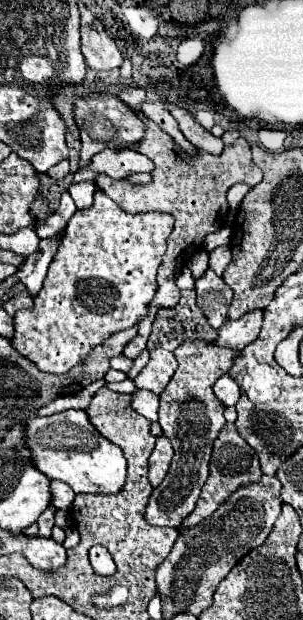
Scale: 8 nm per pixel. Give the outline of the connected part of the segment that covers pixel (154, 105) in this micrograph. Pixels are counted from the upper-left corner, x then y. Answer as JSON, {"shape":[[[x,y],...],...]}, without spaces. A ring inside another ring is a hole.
{"shape":[[[149,81],[143,89],[147,93],[147,99],[141,105],[141,109],[133,109],[133,111],[139,113],[139,117],[145,123],[145,139],[141,139],[139,143],[127,145],[127,147],[137,151],[137,153],[147,155],[155,163],[155,169],[151,171],[151,183],[141,185],[141,183],[131,183],[129,179],[115,181],[107,175],[99,175],[95,179],[95,185],[101,191],[105,191],[127,213],[163,211],[163,213],[171,213],[175,217],[175,229],[167,239],[167,253],[165,253],[163,263],[161,263],[159,273],[157,273],[157,283],[159,283],[157,295],[149,305],[149,315],[137,325],[139,327],[137,337],[123,351],[123,355],[129,357],[129,359],[137,359],[145,351],[145,345],[147,345],[147,339],[149,339],[149,333],[151,333],[157,311],[163,309],[163,307],[171,309],[171,307],[175,307],[175,303],[179,303],[181,291],[179,291],[179,287],[175,287],[175,267],[183,267],[183,263],[187,263],[191,259],[191,255],[195,255],[197,245],[199,245],[199,249],[203,249],[203,239],[209,233],[221,229],[225,225],[225,217],[227,217],[227,211],[229,211],[229,205],[227,205],[229,187],[235,185],[235,183],[257,185],[263,179],[261,169],[251,161],[251,147],[243,137],[237,139],[235,145],[225,147],[223,153],[217,155],[217,157],[207,153],[207,151],[201,151],[201,149],[199,149],[199,155],[197,155],[195,153],[197,149],[183,137],[183,133],[177,127],[177,121],[169,113],[169,101],[167,101],[169,83]],[[145,117],[151,119],[151,121],[147,121]],[[175,143],[189,155],[183,155],[183,151],[179,151],[179,147],[173,147]]]}

